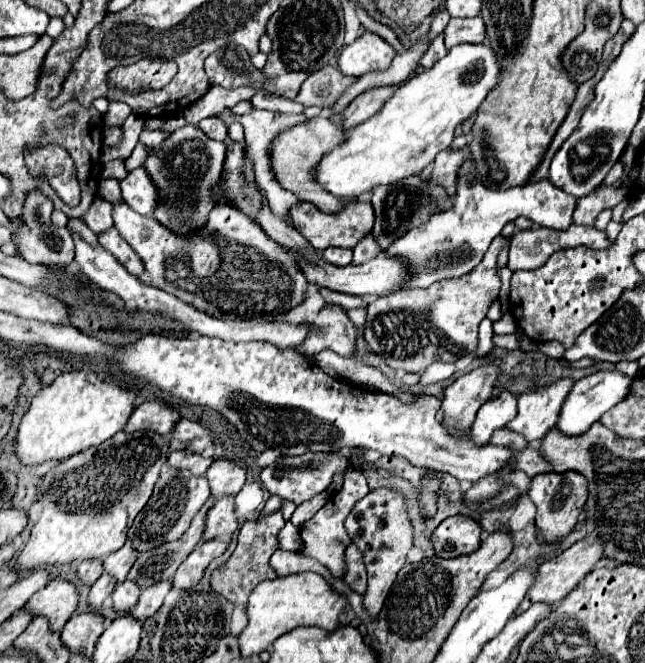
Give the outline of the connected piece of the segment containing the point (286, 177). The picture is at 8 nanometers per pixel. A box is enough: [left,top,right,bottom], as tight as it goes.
[271,115,349,213]

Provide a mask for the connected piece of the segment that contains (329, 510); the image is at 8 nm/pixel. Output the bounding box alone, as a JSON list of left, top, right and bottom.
[297,469,369,577]

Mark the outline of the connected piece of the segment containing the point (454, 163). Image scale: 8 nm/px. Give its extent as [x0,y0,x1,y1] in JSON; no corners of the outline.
[429,151,471,197]

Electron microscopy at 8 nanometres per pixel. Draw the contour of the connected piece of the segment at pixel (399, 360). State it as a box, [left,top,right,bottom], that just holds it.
[365,237,511,373]

